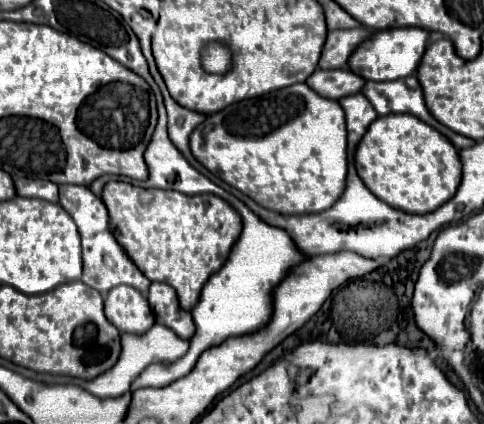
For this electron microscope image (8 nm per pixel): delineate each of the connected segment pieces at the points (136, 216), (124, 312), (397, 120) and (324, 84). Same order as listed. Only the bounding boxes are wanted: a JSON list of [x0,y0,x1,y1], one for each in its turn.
[[102,180,242,310],[104,286,154,334],[354,114,462,214],[306,68,364,100]]

